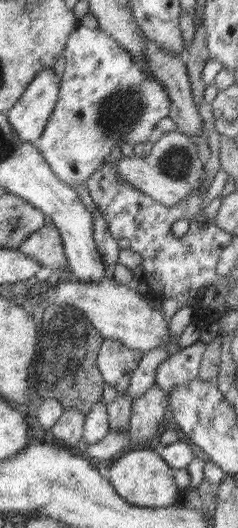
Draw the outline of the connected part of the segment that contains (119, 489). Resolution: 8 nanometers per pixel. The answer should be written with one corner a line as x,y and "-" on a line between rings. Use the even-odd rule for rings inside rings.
130,450
112,464
107,480
114,486
116,493
127,502
137,506
161,508
176,506
180,499
182,489
175,484
174,472
162,456
153,450

